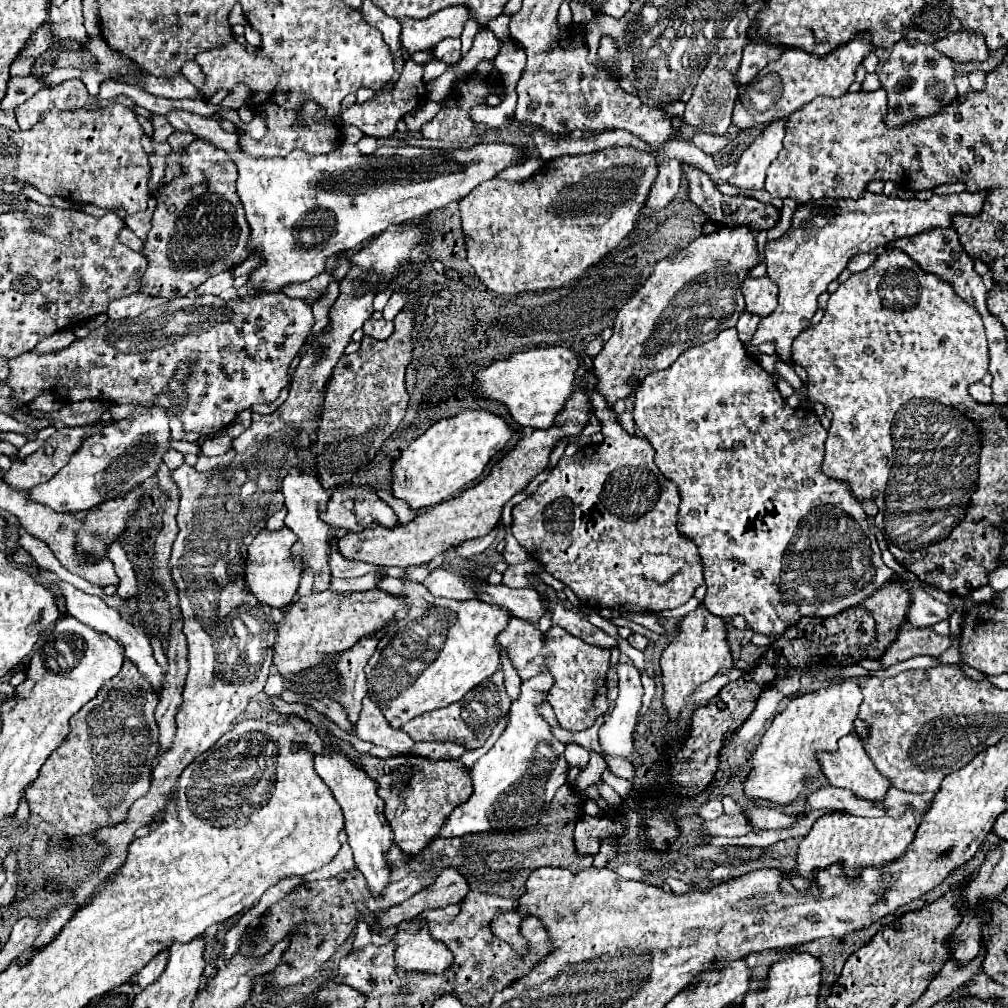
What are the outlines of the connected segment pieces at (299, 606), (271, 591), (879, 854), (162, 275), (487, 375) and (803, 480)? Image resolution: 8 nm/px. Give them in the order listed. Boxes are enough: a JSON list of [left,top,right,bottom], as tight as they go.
[[275,590,409,676],[245,526,303,608],[797,808,917,876],[139,140,249,300],[473,346,581,428],[633,328,901,636]]

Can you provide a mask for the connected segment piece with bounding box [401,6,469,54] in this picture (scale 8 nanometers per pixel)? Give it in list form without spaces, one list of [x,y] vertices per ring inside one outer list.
[[[453,6],[445,8],[437,14],[431,14],[429,18],[417,22],[403,18],[403,50],[407,54],[413,54],[417,50],[431,50],[439,40],[447,36],[461,36],[463,24],[469,20],[469,10],[465,6]]]

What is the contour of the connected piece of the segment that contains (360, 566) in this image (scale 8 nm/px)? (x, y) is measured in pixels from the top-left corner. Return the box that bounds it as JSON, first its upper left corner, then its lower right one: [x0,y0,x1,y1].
[329,527,386,578]

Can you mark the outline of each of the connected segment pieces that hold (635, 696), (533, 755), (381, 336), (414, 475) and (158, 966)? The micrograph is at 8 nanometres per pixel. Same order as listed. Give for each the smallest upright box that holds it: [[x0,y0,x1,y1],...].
[[599,664,643,758],[437,672,569,838],[363,318,393,340],[393,408,511,508],[137,950,167,988]]

